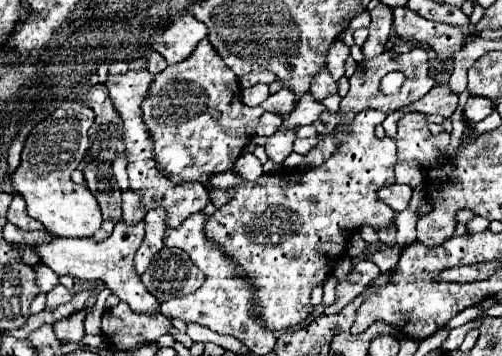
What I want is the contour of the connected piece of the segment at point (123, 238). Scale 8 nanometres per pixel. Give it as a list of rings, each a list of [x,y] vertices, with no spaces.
[[[123,219],[117,221],[113,233],[109,239],[95,243],[93,239],[53,239],[49,243],[35,245],[35,251],[41,257],[41,263],[47,265],[57,275],[71,275],[81,281],[97,281],[103,279],[105,285],[121,299],[125,301],[133,311],[139,313],[153,313],[159,309],[159,301],[145,289],[141,279],[133,271],[133,257],[139,249],[141,241],[145,237],[145,225],[143,221],[135,225],[127,225]]]

